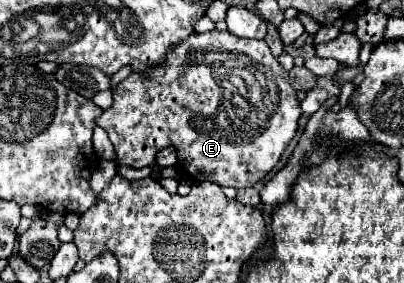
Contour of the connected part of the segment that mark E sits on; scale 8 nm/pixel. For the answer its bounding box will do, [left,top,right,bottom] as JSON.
[96,30,302,188]

